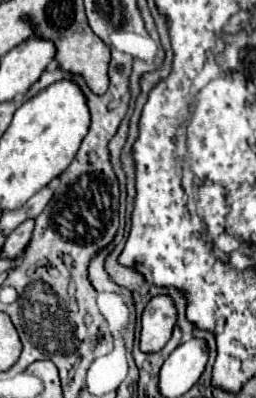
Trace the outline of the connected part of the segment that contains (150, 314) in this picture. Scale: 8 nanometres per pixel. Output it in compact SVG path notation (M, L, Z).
M167 295L153 297L141 315L139 349L143 353L161 351L163 345L171 337L175 321L177 321L177 315L175 315L171 297L167 297Z

